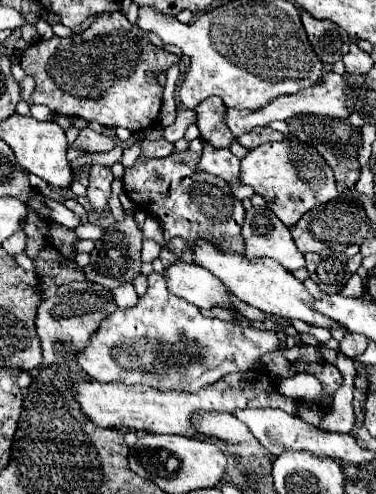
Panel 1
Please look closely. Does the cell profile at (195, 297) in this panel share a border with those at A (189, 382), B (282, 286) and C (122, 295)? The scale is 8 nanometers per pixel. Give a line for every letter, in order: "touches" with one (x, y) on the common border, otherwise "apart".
A: touches (176, 295)
B: touches (212, 275)
C: apart

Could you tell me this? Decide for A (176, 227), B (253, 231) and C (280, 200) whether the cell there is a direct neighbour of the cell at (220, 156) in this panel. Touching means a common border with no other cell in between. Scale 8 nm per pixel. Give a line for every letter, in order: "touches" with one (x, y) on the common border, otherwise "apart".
A: touches (208, 172)
B: apart
C: touches (239, 168)

